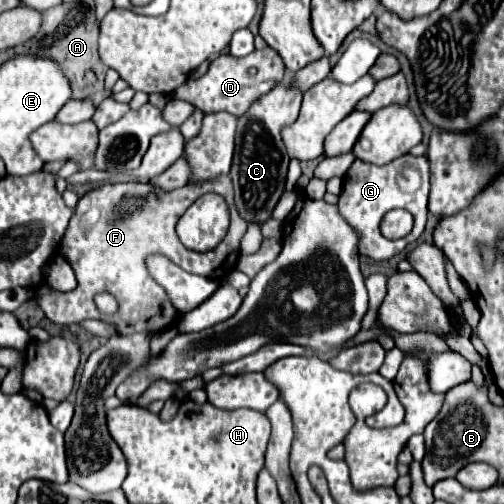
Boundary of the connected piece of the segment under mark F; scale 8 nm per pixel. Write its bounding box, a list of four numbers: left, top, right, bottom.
[40,175,248,335]

